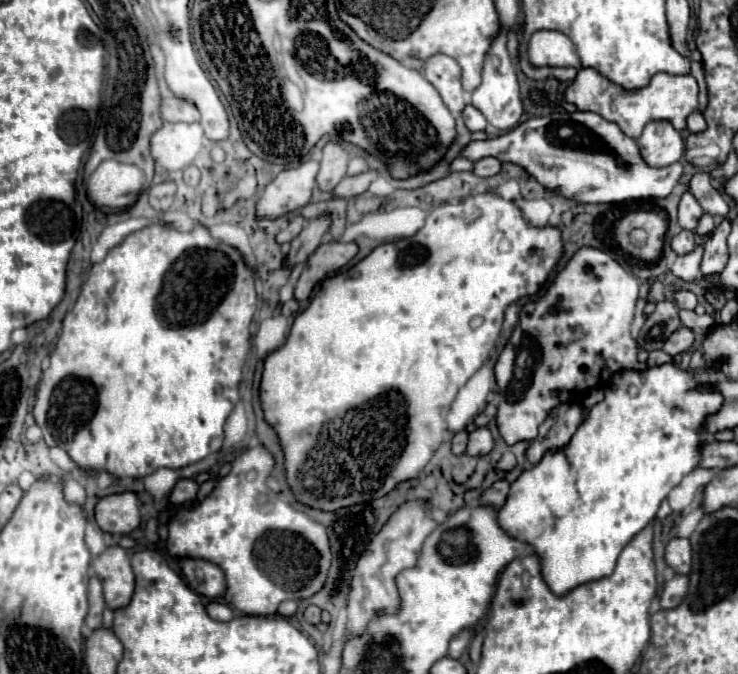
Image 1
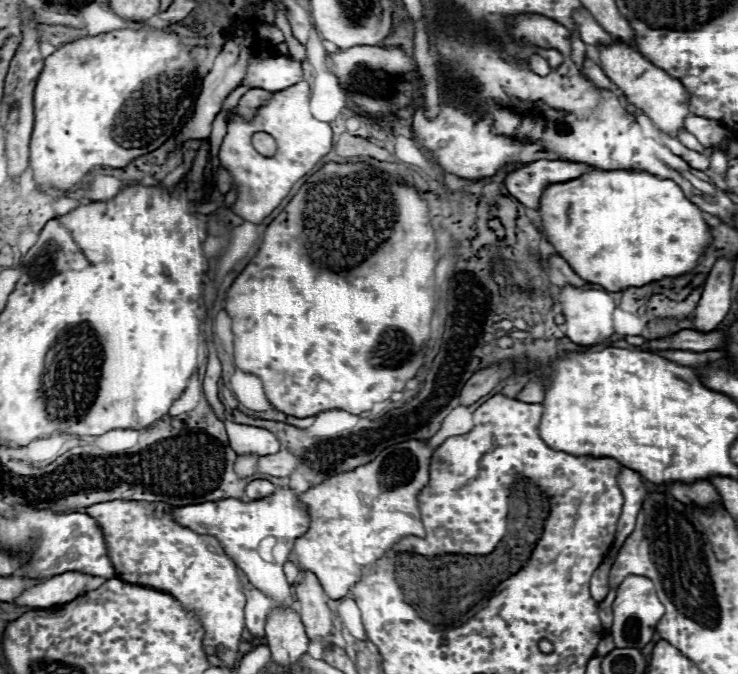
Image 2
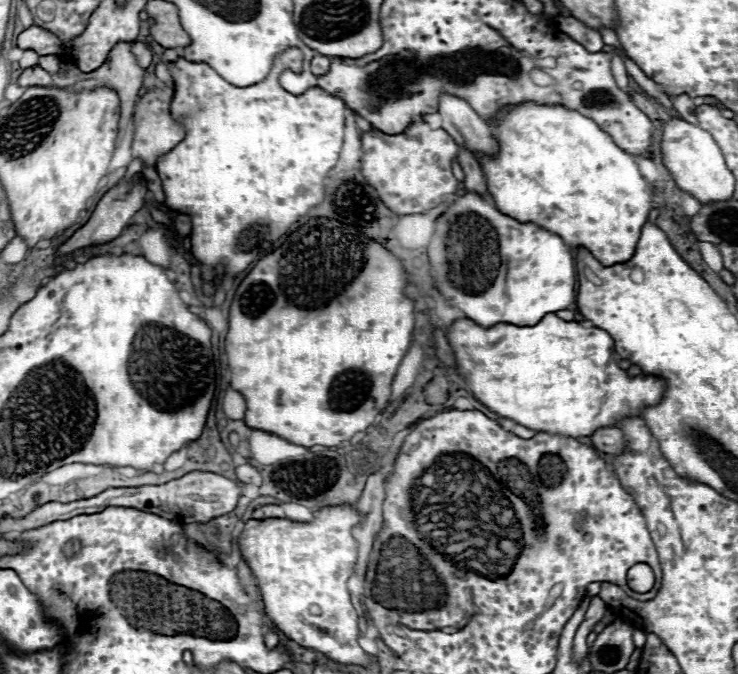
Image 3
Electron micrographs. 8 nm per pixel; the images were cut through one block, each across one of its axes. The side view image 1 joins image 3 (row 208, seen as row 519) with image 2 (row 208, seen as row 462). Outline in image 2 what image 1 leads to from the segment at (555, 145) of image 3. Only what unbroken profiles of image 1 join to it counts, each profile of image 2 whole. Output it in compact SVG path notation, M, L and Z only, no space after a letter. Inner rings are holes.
M592 168L574 180L548 184L540 196L538 220L542 236L572 266L572 270L586 282L600 284L608 292L692 272L698 258L704 254L704 248L712 242L700 208L682 194L678 184L642 170Z

